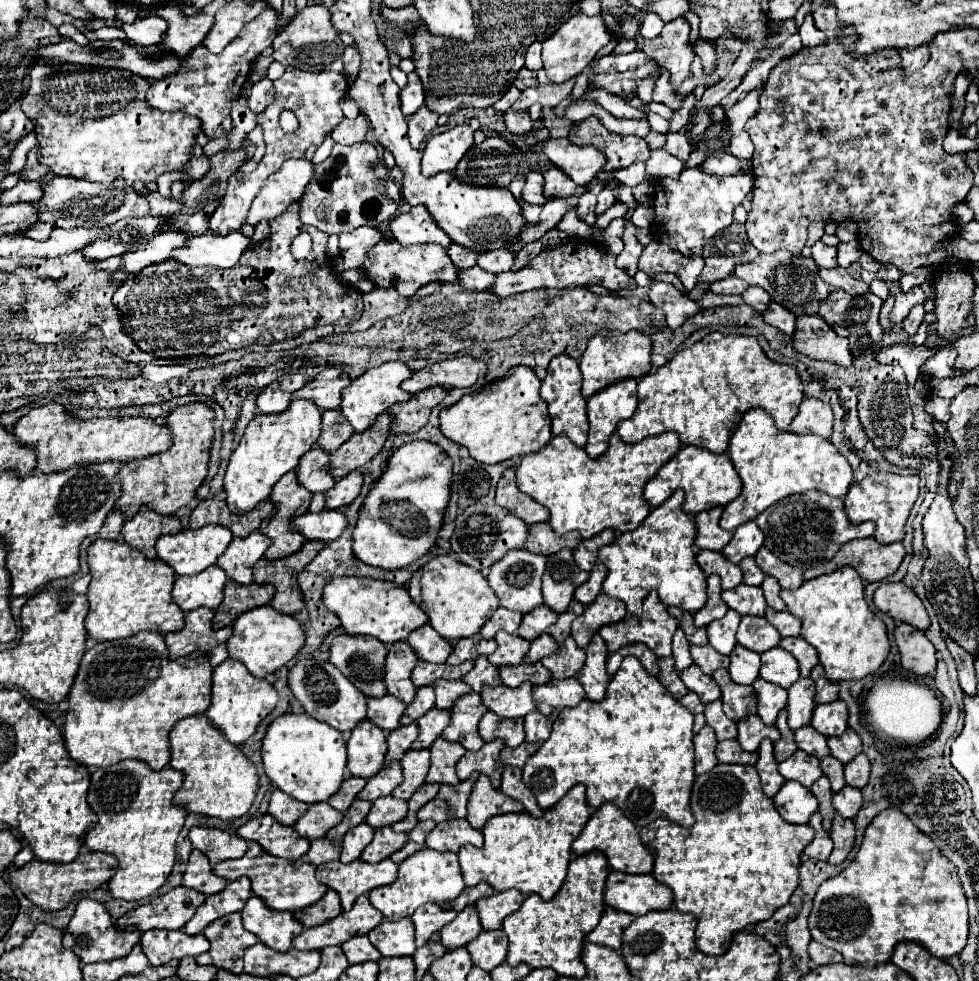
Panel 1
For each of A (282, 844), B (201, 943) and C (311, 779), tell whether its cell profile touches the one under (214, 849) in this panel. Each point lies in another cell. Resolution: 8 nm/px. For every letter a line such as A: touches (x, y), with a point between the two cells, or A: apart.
A: touches (241, 837)
B: apart
C: apart

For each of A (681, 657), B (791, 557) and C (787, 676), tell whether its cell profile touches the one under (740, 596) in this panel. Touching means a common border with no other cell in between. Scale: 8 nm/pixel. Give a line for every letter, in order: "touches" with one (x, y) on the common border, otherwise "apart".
A: apart
B: apart
C: apart

